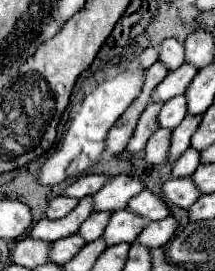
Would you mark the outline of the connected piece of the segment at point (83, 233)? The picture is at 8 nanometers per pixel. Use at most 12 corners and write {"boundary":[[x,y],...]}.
{"boundary":[[92,213],[78,229],[86,243],[104,233],[110,213]]}

